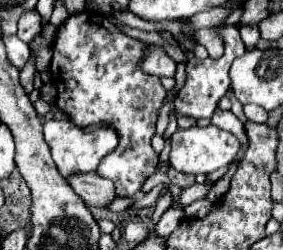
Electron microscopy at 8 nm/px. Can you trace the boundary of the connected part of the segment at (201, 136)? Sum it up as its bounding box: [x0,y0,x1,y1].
[170,125,240,175]

